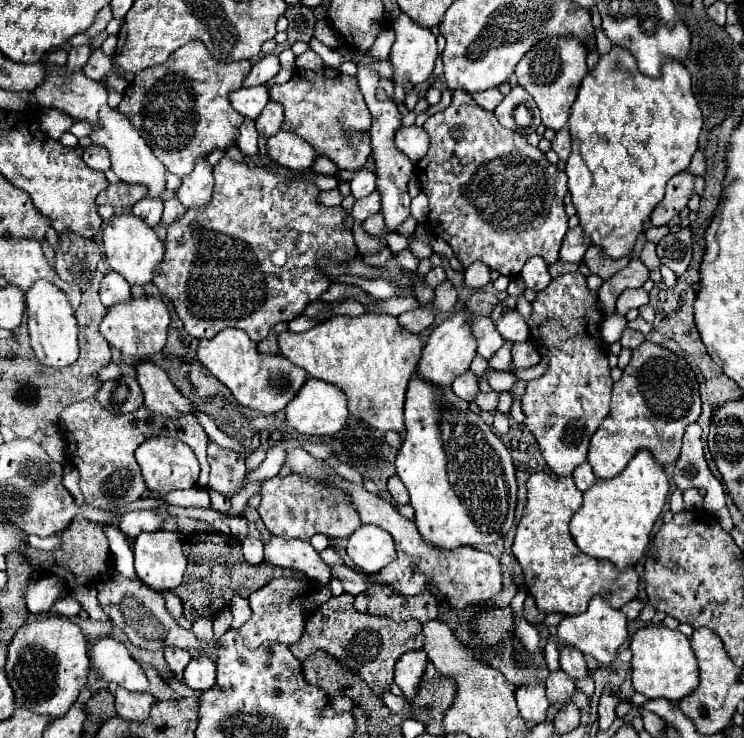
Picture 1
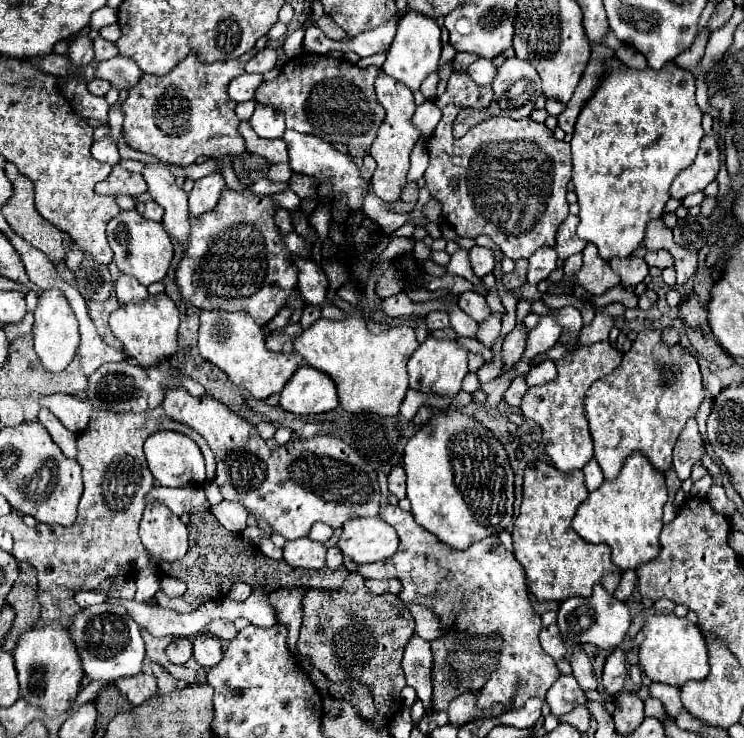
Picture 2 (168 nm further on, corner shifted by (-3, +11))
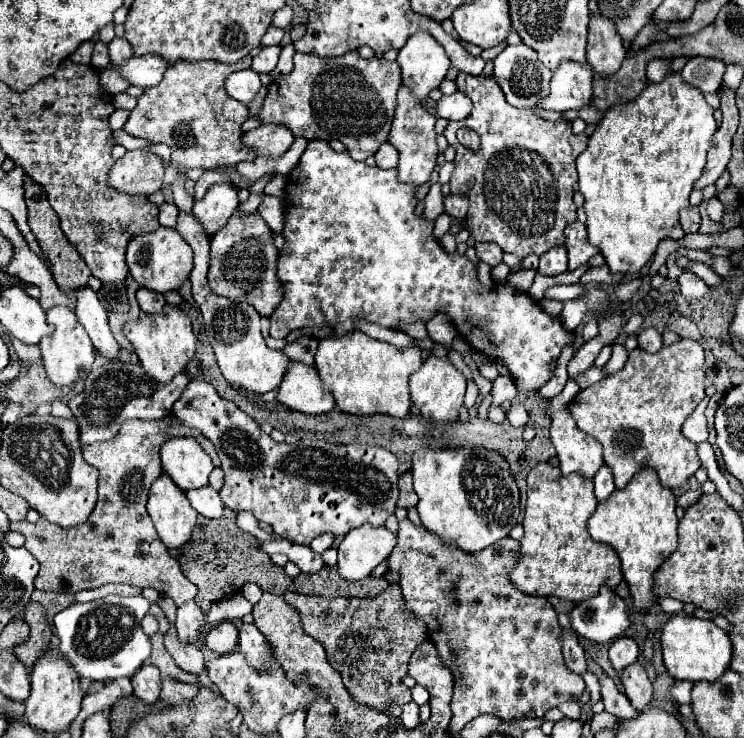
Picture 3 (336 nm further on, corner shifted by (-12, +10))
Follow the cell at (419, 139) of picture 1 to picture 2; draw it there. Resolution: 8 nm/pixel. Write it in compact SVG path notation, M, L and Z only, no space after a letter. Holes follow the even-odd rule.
M429 100L417 106L417 112L413 116L413 124L419 128L421 134L431 134L439 124L439 120L441 120L441 110L435 108L435 102Z

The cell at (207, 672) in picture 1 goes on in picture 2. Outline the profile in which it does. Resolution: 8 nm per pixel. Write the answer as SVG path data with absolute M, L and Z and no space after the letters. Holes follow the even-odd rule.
M197 634L193 640L193 658L203 666L203 668L211 668L215 664L219 664L223 656L221 650L221 642L217 636L211 634Z

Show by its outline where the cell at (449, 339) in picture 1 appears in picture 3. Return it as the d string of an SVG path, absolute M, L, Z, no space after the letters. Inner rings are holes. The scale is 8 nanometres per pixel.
M430 355L422 367L410 377L410 395L412 403L420 409L420 415L434 423L448 423L458 419L458 411L464 405L464 393L466 393L466 377L452 365L448 357L436 359Z

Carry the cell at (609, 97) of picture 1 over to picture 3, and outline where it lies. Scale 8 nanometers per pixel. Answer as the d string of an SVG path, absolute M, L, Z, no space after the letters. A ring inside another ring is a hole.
M674 71L668 73L660 83L648 83L648 85L642 89L642 93L640 93L634 101L616 103L616 105L612 105L612 107L604 113L602 121L596 125L594 133L590 135L590 141L588 141L586 151L578 155L576 167L578 167L580 193L582 193L584 199L586 199L586 201L584 201L584 211L586 211L586 215L588 215L588 221L586 221L586 227L588 227L588 241L600 249L600 253L604 255L604 259L606 259L606 263L608 263L608 267L610 267L612 273L638 273L638 271L650 261L650 257L654 255L658 243L660 243L660 241L670 233L670 229L678 223L678 211L684 209L684 207L688 207L688 197L690 197L690 193L692 193L692 185L694 185L694 181L700 177L700 173L702 173L702 169L704 169L704 165L706 165L706 151L708 151L708 147L710 147L710 139L712 139L716 127L718 127L718 125L716 125L716 119L714 119L714 109L704 101L704 95L702 95L696 87L688 85L688 83L682 79L682 75L680 75L680 73L674 73Z

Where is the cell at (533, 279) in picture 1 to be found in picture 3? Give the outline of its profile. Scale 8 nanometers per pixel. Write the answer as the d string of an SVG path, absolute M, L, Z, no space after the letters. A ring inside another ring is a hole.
M554 247L554 249L546 251L544 255L540 255L538 273L554 277L554 275L564 273L566 265L568 265L568 261L566 261L566 247Z

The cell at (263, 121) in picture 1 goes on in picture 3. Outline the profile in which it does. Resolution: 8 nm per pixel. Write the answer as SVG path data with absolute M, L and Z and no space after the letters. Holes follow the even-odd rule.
M260 125L244 133L242 141L246 147L256 149L256 155L278 157L292 145L294 135L290 129L284 129L284 125Z

